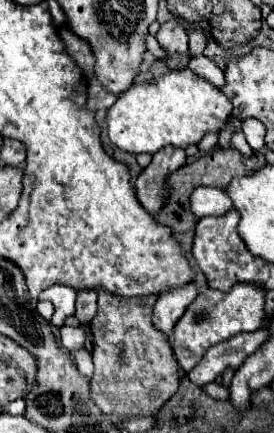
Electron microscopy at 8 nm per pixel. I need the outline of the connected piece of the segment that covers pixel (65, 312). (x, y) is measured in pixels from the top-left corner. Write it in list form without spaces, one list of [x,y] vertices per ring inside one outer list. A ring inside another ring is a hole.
[[[54,284],[54,286],[46,288],[44,292],[40,292],[40,300],[48,300],[54,304],[54,316],[50,322],[54,326],[62,326],[64,318],[74,314],[76,290],[72,286],[66,286],[66,284]]]

